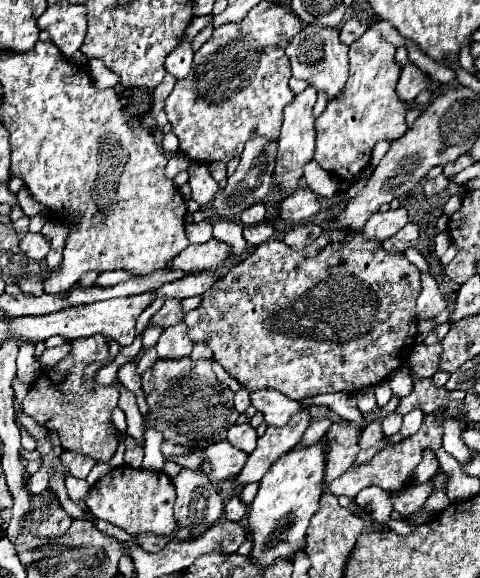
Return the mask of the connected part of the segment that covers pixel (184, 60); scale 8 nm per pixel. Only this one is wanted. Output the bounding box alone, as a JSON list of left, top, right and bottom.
[165,38,193,78]

